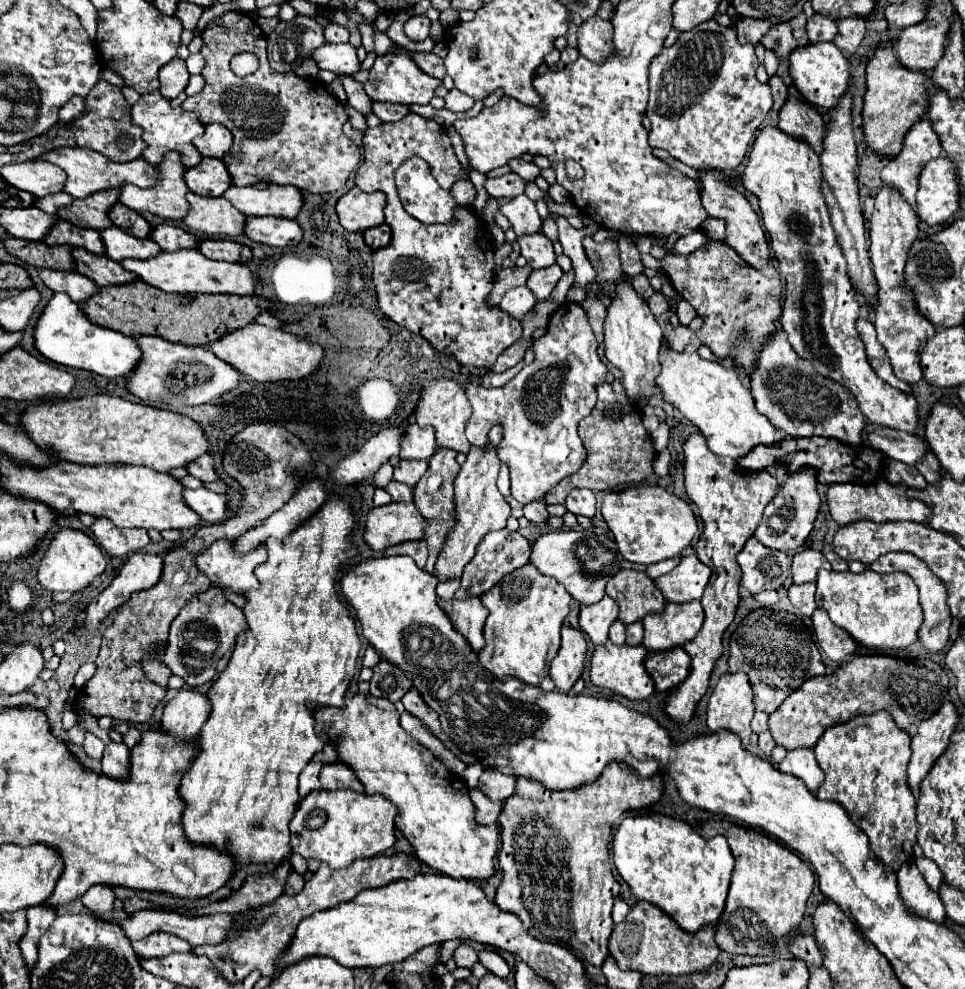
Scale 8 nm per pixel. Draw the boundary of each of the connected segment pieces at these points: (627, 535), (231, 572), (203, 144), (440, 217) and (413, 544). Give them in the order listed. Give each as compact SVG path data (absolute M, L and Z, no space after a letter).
M636 485L604 495L602 517L614 535L618 551L630 563L652 565L680 555L694 539L698 525L686 501L656 485Z
M214 541L208 551L196 557L196 567L210 577L212 583L222 583L234 593L246 593L256 587L254 569L266 561L266 547L260 545L248 555L234 553L234 541Z
M210 123L210 125L204 127L204 135L196 137L192 141L192 145L202 153L202 157L222 159L222 155L232 145L232 133L220 123Z
M412 157L396 169L396 185L398 185L400 201L406 209L406 213L412 215L414 219L418 219L420 223L426 223L426 225L430 225L430 223L450 223L454 219L454 211L456 211L458 203L454 201L454 197L448 191L444 191L436 183L432 173L428 171L428 165L420 157Z
M408 541L408 543L400 543L400 545L394 545L394 547L388 547L384 551L384 555L408 555L412 557L418 567L424 567L426 565L426 557L428 557L428 549L424 545L424 541Z

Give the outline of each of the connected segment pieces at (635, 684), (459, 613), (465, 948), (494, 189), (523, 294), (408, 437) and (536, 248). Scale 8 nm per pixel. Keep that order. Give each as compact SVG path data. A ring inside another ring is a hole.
M606 641L604 645L596 647L592 653L592 661L590 661L590 681L596 687L604 687L610 689L626 699L646 699L654 693L654 681L650 679L650 675L644 671L644 659L646 659L646 647L638 645L638 647L628 647L628 645L614 645L610 641Z
M472 597L472 599L450 599L450 601L438 601L442 609L448 613L450 621L454 627L466 637L466 641L472 645L472 649L478 653L484 647L484 637L482 637L482 627L488 617L488 609L484 609L482 601Z
M466 943L458 945L456 951L452 953L452 957L454 957L454 961L456 961L456 967L468 967L468 969L478 961L476 951L474 951L470 945L466 945Z
M508 173L502 177L494 177L494 179L486 179L484 189L488 191L488 195L492 197L516 197L524 193L524 185L526 181L516 177L516 173Z
M522 285L522 287L514 287L514 289L506 291L502 301L498 303L498 309L508 313L512 319L520 321L528 311L534 309L534 305L536 305L536 299L534 299L532 291Z
M416 423L408 425L400 439L400 457L402 459L430 459L436 451L436 439L432 429L418 427Z
M532 233L532 235L524 235L518 239L520 243L520 253L526 259L526 263L532 269L542 269L542 267L550 267L552 263L556 263L556 255L552 249L552 243L546 239L546 235L542 233Z

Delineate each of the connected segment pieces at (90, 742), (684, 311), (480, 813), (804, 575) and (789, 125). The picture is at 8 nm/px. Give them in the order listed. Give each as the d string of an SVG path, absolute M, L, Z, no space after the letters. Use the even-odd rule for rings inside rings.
M86 733L86 739L84 739L82 747L84 747L84 751L86 751L86 755L88 755L88 757L92 757L92 759L100 759L100 757L102 757L104 743L102 743L96 735Z
M680 301L680 305L676 307L676 315L678 315L678 321L680 325L688 325L694 317L696 317L696 309L688 303L688 301Z
M478 787L470 791L470 799L472 799L474 809L476 809L476 823L494 825L498 821L498 815L502 811L502 803L500 801L492 801L492 799L484 797L484 793L480 793Z
M804 549L800 553L796 553L792 557L792 579L796 585L800 583L808 583L808 581L816 581L816 571L824 567L830 569L830 563L824 559L824 555L820 551L814 549Z
M788 97L786 105L780 109L780 121L778 127L796 139L806 141L814 153L822 153L822 139L826 133L822 117L806 103Z

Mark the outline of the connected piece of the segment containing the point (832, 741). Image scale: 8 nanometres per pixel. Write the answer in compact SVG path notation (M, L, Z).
M876 711L872 715L858 715L844 725L836 725L824 731L818 739L816 761L824 771L824 783L820 785L816 797L822 801L840 803L850 815L852 823L858 825L870 839L870 849L874 855L894 871L898 871L904 863L912 861L912 847L916 843L916 799L912 797L906 785L906 765L910 759L910 735L896 727L892 715L888 711Z

